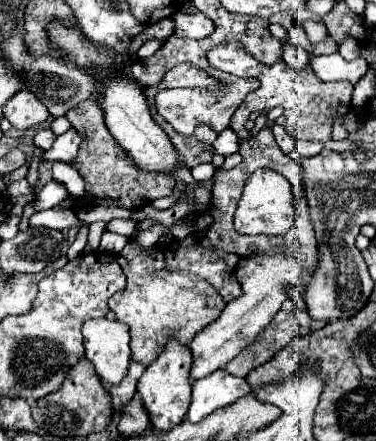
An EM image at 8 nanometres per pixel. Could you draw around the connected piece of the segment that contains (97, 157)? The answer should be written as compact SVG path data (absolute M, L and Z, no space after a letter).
M92 95L78 107L70 109L66 113L68 121L70 121L70 115L78 115L76 129L82 137L82 145L74 159L74 167L86 183L86 187L84 187L86 197L68 195L58 207L54 207L56 211L90 209L90 207L94 207L94 199L114 199L114 201L120 201L122 207L130 209L136 205L146 205L156 197L168 197L172 193L174 187L172 187L172 179L168 179L168 175L148 175L144 171L136 171L136 167L132 167L132 163L128 163L128 157L116 147L116 143L112 143L112 137L108 135L108 129L104 127L104 119L100 115L98 95Z

